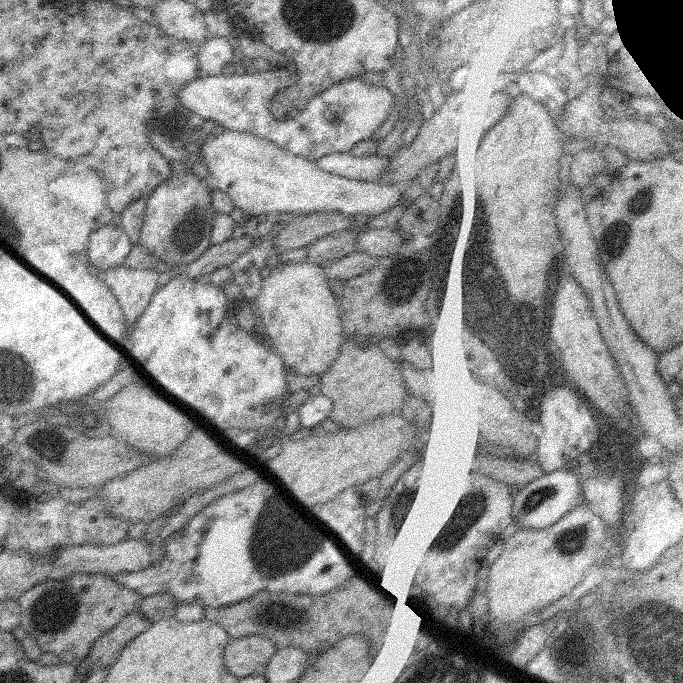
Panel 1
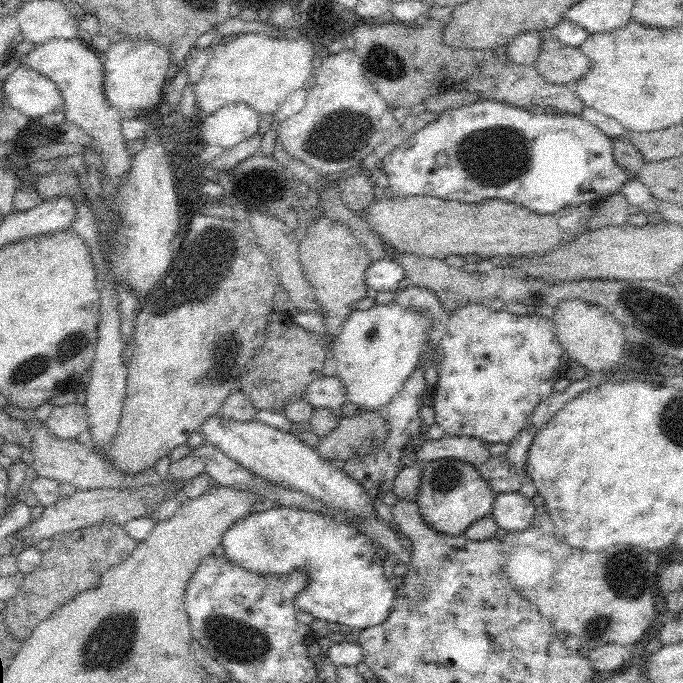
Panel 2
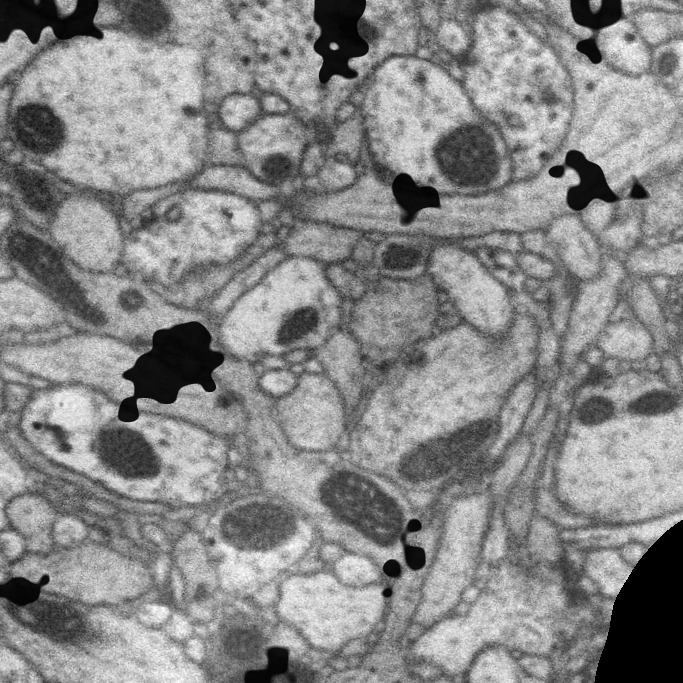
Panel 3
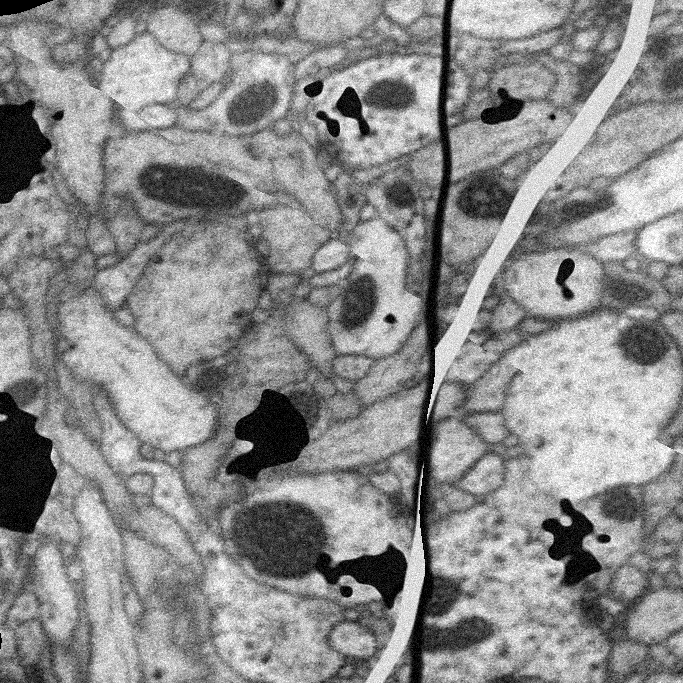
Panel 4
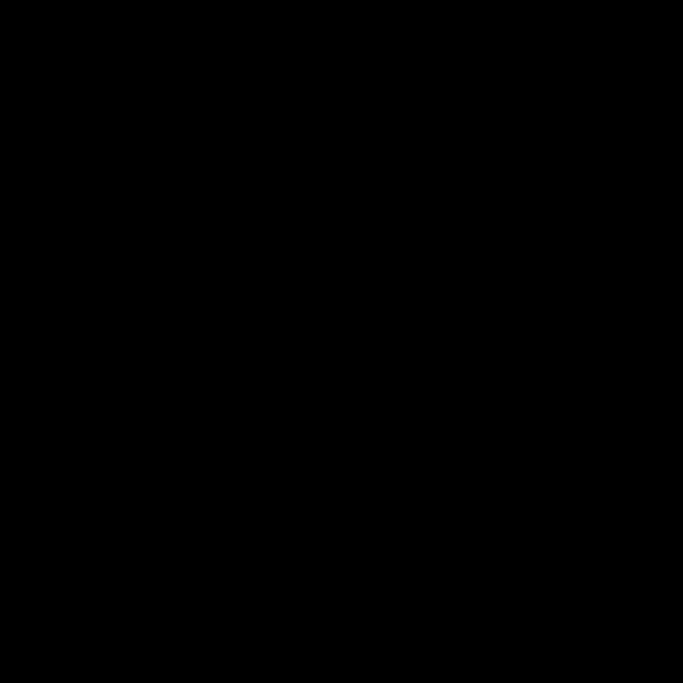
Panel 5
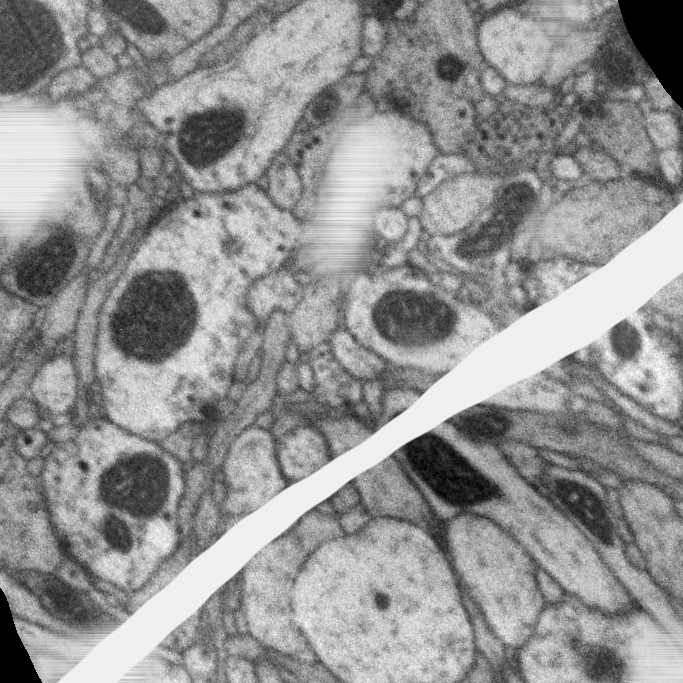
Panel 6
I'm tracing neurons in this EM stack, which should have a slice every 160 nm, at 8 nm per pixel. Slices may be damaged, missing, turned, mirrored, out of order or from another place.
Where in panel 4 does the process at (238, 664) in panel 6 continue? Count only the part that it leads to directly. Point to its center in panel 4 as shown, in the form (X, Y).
(629, 583)

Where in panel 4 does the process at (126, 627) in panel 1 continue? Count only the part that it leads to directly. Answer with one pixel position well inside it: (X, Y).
(510, 84)

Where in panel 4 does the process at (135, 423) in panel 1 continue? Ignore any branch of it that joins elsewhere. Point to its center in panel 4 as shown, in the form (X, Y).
(548, 284)

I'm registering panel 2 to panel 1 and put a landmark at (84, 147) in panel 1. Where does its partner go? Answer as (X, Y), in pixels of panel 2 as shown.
(504, 608)

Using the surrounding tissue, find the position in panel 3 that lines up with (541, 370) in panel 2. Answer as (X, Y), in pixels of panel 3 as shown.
(151, 234)

